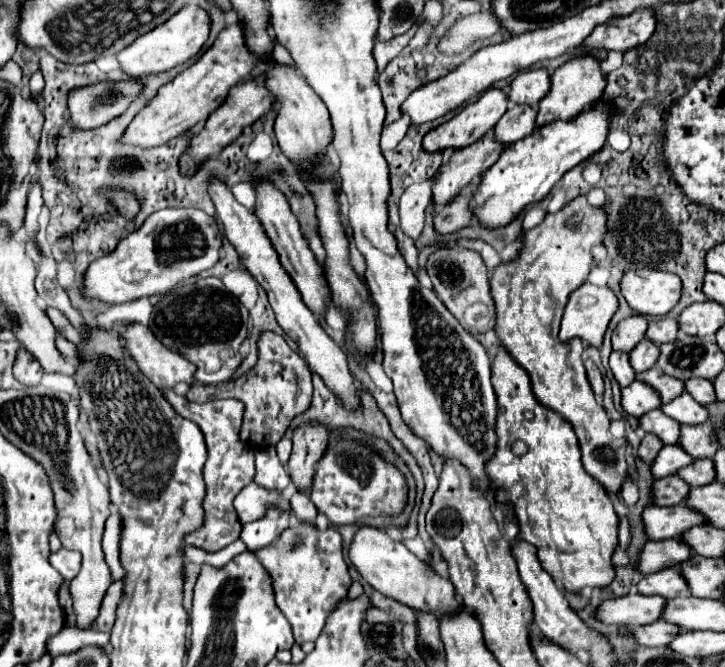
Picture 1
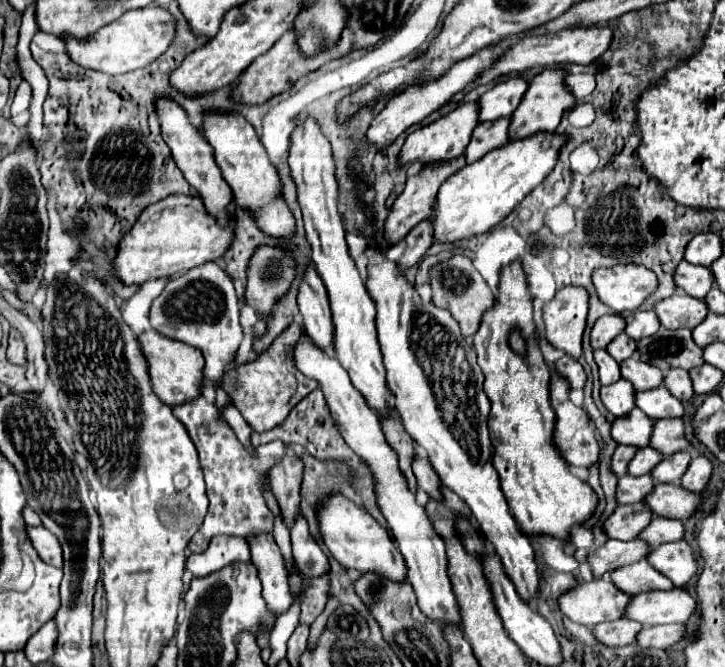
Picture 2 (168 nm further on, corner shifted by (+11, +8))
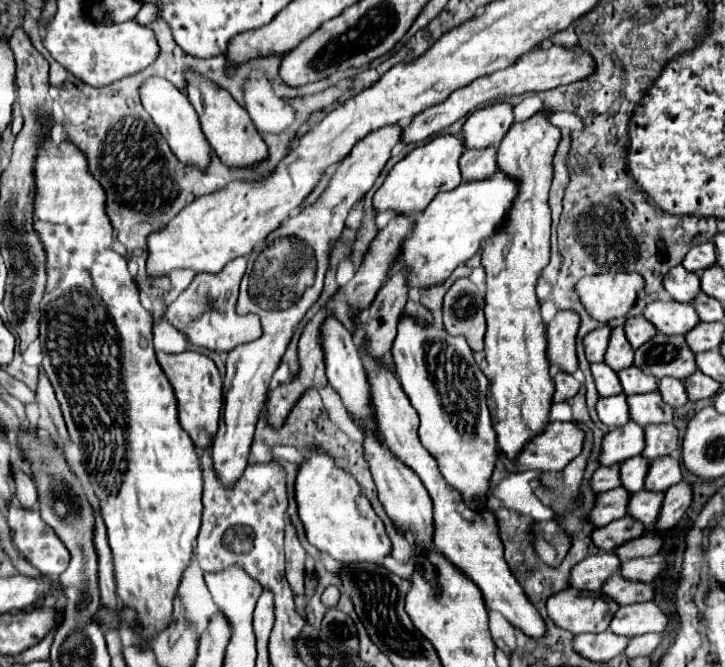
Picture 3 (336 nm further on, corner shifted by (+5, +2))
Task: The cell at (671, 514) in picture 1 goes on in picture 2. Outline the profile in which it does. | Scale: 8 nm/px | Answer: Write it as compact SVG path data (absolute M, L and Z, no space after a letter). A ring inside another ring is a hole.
M643 500L637 504L621 504L607 518L607 522L603 524L603 530L609 538L633 540L633 538L637 538L637 534L643 528L649 526L651 518L653 518L653 512L649 512L649 508L645 508Z

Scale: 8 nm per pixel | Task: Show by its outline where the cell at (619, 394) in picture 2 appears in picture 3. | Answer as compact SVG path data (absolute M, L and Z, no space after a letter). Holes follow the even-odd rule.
M625 394L599 398L595 408L597 408L599 420L601 420L607 428L625 426L625 424L629 422L629 410L627 410L627 402L625 402Z

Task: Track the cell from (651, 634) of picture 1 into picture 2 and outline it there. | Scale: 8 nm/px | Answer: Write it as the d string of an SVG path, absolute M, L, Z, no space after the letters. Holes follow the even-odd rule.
M615 620L615 622L601 622L597 624L595 636L607 644L607 646L627 646L627 644L635 644L637 642L637 632L641 632L641 624L637 624L635 620Z

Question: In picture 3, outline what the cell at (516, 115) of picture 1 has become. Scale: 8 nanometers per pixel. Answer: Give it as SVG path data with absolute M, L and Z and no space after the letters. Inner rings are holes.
M495 148L487 150L465 150L459 158L459 168L463 182L477 182L487 180L497 170L495 162Z

